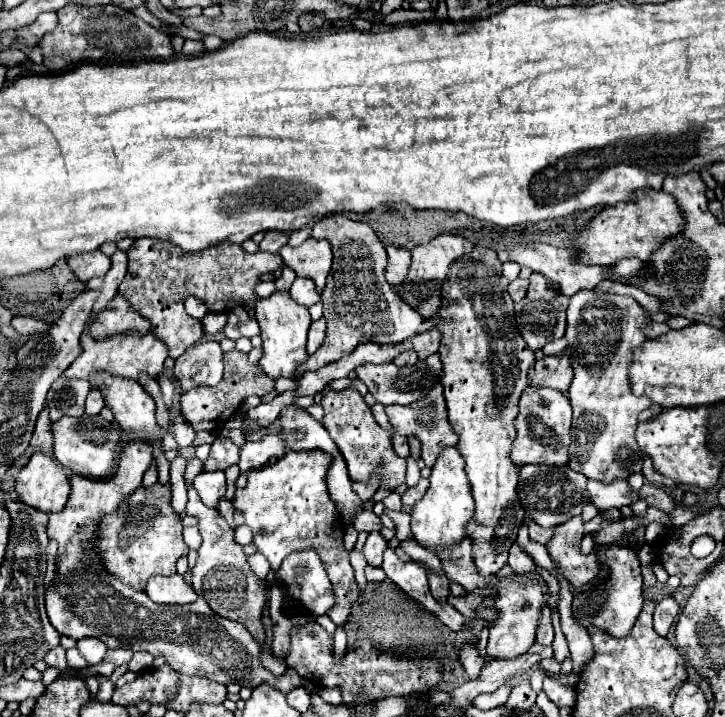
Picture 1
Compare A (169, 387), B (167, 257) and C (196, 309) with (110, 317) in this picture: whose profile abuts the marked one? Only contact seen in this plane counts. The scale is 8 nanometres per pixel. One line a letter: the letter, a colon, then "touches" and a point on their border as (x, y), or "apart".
A: apart
B: touches (135, 310)
C: apart

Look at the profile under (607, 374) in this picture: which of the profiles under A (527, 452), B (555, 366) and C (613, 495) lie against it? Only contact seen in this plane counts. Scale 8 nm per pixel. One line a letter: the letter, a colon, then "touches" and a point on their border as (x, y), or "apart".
A: touches (572, 415)
B: touches (571, 369)
C: touches (608, 481)

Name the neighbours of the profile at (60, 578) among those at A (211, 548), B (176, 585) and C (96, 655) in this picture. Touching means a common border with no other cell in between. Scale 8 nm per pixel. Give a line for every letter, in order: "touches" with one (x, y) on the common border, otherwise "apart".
A: touches (226, 617)
B: touches (167, 604)
C: touches (95, 637)

